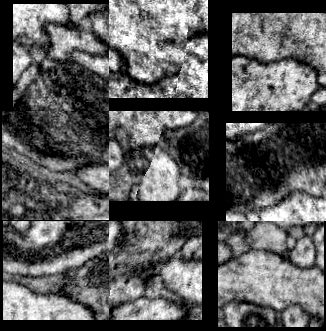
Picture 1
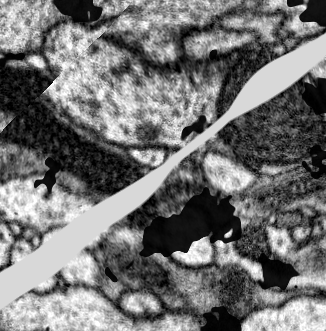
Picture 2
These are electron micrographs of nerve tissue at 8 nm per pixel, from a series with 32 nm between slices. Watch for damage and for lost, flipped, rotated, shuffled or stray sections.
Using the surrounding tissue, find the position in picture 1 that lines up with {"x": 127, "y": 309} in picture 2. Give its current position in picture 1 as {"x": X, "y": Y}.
{"x": 224, "y": 258}

